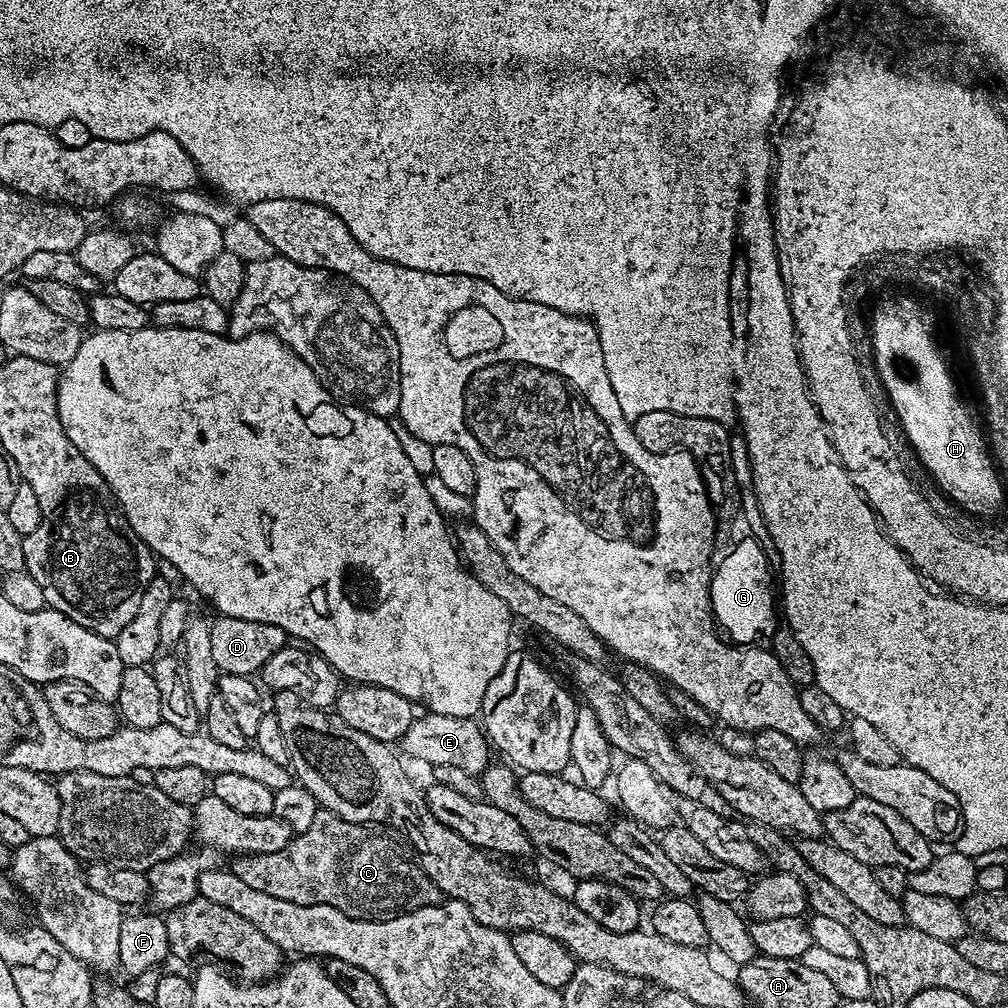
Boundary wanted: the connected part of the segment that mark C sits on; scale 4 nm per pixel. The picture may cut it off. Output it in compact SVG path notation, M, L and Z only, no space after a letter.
M320 810L310 828L300 835L293 835L282 850L261 856L241 855L233 859L236 861L230 864L230 870L235 876L242 878L246 886L251 886L253 890L262 890L262 894L270 898L282 898L286 902L299 904L334 906L339 912L355 920L387 918L441 903L442 894L438 886L423 872L419 863L405 851L402 844L400 849L399 843L401 841L383 826L346 822L333 812Z

